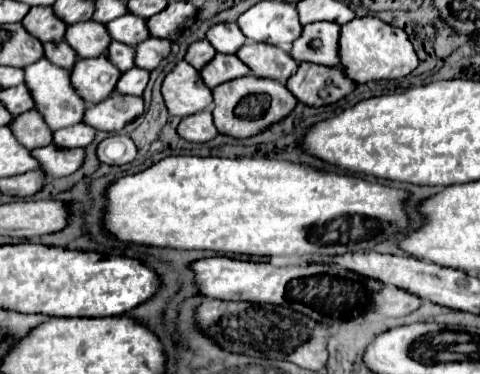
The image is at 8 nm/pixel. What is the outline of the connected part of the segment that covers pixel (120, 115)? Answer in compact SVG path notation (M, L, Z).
M114 92L106 100L90 104L84 114L84 122L88 122L88 126L94 126L96 130L118 132L128 122L136 120L142 112L144 112L144 102L140 96L124 96Z

